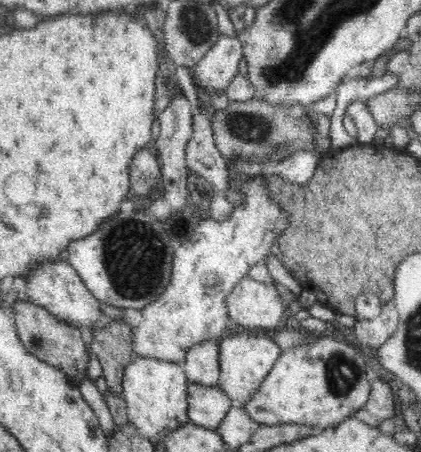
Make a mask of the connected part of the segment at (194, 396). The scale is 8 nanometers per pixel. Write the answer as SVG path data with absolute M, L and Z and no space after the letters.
M188 381L186 392L190 422L213 431L218 429L231 408L230 397L219 385L204 386L198 382Z

